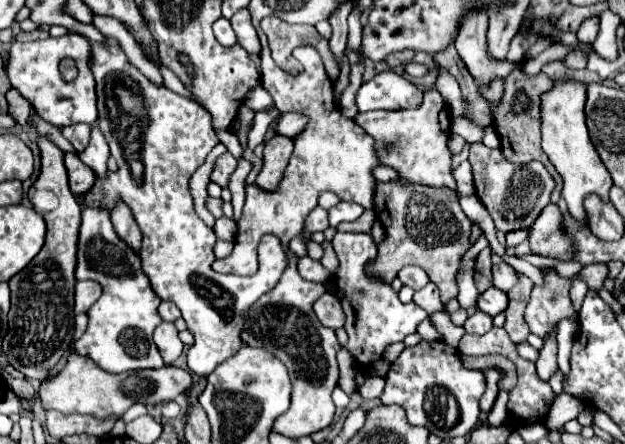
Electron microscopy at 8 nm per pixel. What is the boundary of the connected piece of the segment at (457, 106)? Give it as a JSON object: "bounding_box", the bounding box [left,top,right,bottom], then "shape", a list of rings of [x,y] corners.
{"bounding_box":[431,72,463,116],"shape":[[[441,72],[437,76],[437,82],[431,86],[433,90],[441,92],[441,96],[445,98],[447,106],[453,110],[453,116],[461,116],[463,114],[463,100],[461,100],[461,90],[459,90],[459,84],[457,80],[447,74],[447,72]]]}

